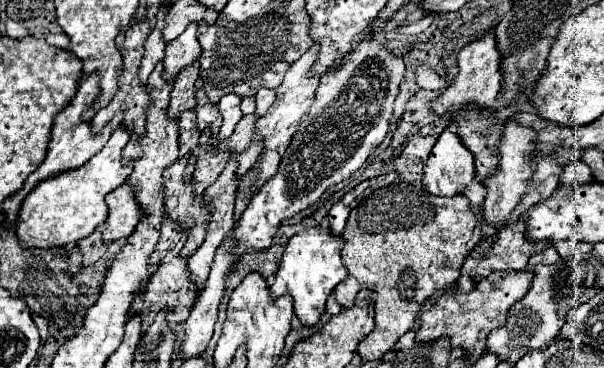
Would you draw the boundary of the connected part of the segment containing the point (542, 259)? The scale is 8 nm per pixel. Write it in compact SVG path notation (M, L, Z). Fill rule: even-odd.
M550 246L550 248L546 248L544 252L540 252L540 254L534 254L532 258L530 258L530 262L528 262L528 268L532 270L536 264L554 264L554 262L558 262L558 252Z

